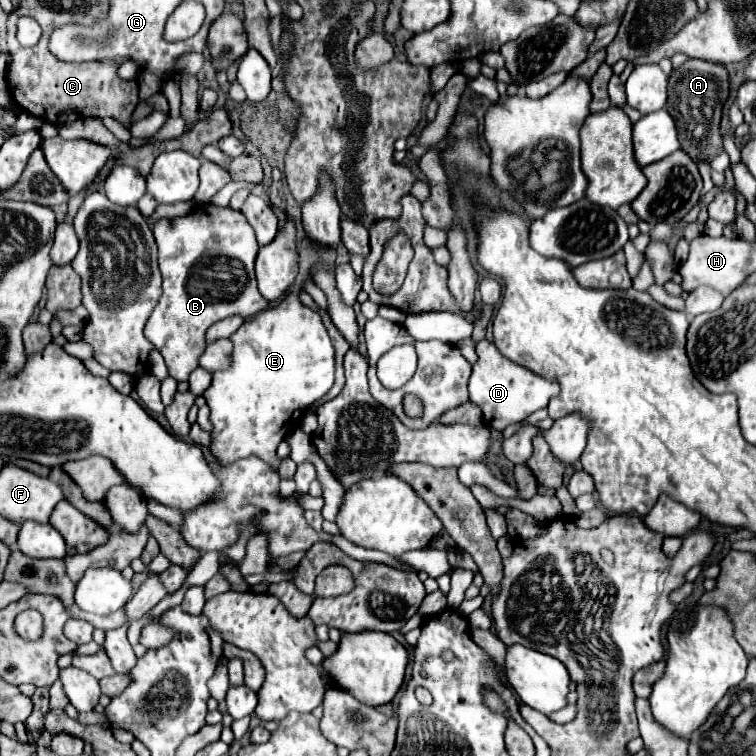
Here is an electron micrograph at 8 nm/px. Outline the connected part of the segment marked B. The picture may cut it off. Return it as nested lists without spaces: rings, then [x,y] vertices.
[[[215,204],[195,206],[191,214],[181,218],[163,218],[153,224],[153,234],[159,248],[157,258],[159,270],[163,274],[163,294],[145,324],[145,338],[165,358],[169,376],[173,376],[175,380],[187,380],[189,374],[199,366],[197,360],[205,348],[205,332],[211,324],[233,314],[251,318],[269,306],[269,302],[257,290],[253,270],[259,246],[253,228],[247,224],[241,212],[231,208],[219,208]]]

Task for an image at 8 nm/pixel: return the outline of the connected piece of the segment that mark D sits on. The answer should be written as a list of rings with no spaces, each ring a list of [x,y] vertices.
[[[487,340],[477,344],[477,354],[479,360],[473,364],[473,374],[469,378],[469,400],[481,408],[483,422],[489,428],[505,430],[509,424],[525,420],[529,414],[545,408],[559,392],[557,380],[547,380],[529,368],[513,364],[495,348],[495,344]]]

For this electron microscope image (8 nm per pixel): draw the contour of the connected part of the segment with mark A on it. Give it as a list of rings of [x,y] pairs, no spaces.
[[[689,60],[681,68],[671,72],[667,110],[677,124],[681,150],[685,150],[693,160],[707,160],[723,148],[719,122],[721,122],[721,108],[727,96],[729,96],[729,78],[727,70],[721,64],[705,60]]]

